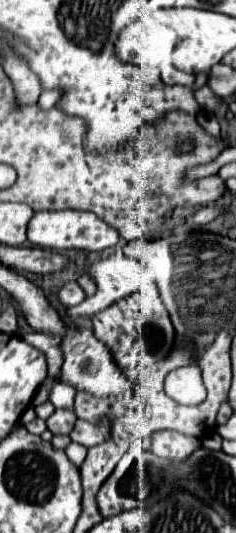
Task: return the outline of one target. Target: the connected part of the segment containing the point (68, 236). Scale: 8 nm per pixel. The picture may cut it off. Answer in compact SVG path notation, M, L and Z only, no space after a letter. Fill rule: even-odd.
M38 211L28 223L28 241L32 245L44 247L44 249L86 249L86 251L102 251L120 241L120 235L114 227L106 225L102 219L98 219L94 213L88 211Z

